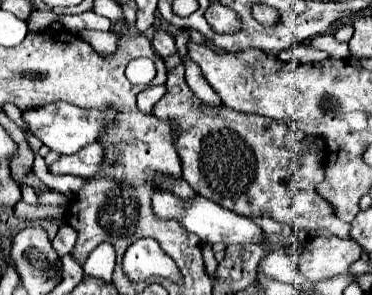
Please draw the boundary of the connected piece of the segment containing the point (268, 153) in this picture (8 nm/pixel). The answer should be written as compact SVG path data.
M183 64L175 66L167 72L167 94L153 106L153 116L159 120L167 120L173 124L175 131L175 148L183 162L183 178L187 184L203 198L209 198L211 202L217 202L219 206L233 210L237 214L249 216L249 218L261 218L271 216L277 222L283 222L287 226L299 228L299 230L329 230L337 234L339 238L349 238L349 224L339 220L333 214L333 208L329 202L325 202L315 186L323 180L325 172L325 154L321 150L301 150L301 144L295 142L287 146L287 126L283 122L257 116L257 114L245 114L231 110L227 106L205 106L203 102L197 102L193 98L193 92L189 90L185 82L185 68Z

